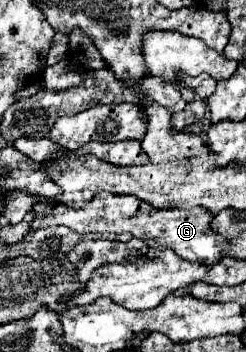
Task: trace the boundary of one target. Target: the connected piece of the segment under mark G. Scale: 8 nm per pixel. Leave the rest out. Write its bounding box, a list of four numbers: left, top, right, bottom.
[31,192,221,262]

